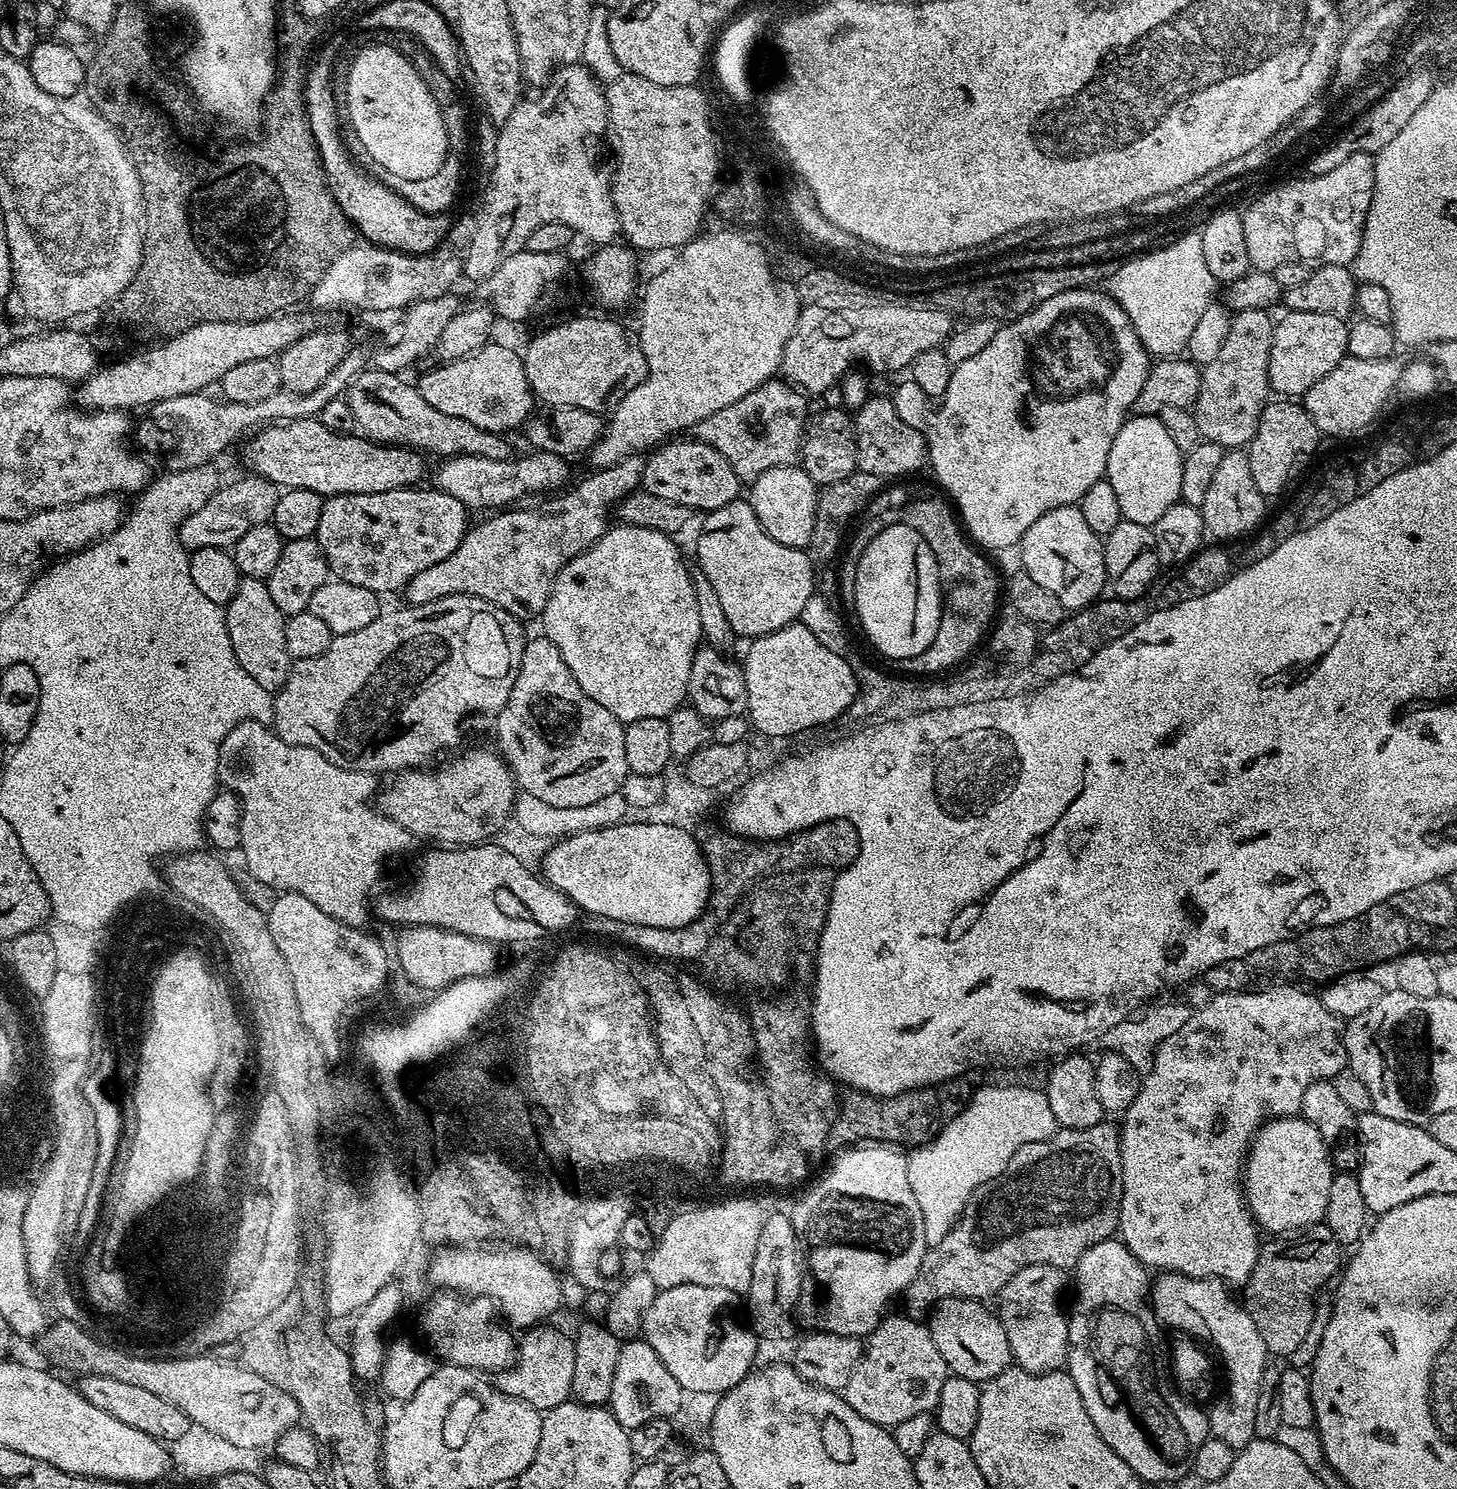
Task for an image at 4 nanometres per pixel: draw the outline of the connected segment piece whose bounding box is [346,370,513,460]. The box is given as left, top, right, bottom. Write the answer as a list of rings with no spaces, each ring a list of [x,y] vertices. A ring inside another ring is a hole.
[[[365,370],[348,388],[346,401],[352,411],[352,420],[356,423],[355,431],[364,439],[373,440],[376,444],[433,452],[439,458],[481,456],[507,460],[513,455],[503,435],[482,430],[474,426],[474,422],[466,422],[466,418],[454,418],[454,414],[442,414],[442,410],[434,410],[434,406],[422,398],[419,387],[415,383],[407,384],[404,378],[394,372]]]

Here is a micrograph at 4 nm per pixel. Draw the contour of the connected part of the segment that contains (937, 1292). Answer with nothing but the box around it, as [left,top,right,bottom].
[906,1122,1124,1310]

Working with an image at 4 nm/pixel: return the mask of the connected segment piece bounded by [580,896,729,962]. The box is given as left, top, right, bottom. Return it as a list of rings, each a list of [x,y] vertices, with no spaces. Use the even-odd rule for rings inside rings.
[[[709,897],[708,911],[695,920],[692,924],[688,924],[684,928],[669,929],[642,926],[640,923],[626,922],[620,919],[610,919],[605,916],[589,915],[585,917],[584,922],[581,921],[580,927],[588,933],[588,936],[598,938],[614,938],[630,947],[629,949],[656,956],[658,960],[666,962],[690,962],[692,958],[699,959],[712,939],[717,937],[720,925],[727,920],[729,912],[726,908],[722,908],[722,904],[716,904],[716,899]]]

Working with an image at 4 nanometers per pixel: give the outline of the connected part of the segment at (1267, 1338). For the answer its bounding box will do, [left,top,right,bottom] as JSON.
[1242,1222,1342,1358]

